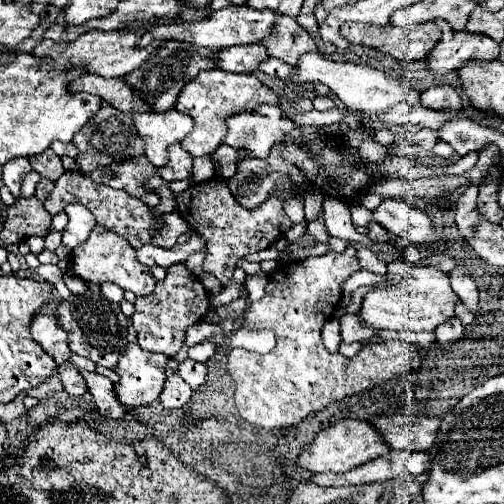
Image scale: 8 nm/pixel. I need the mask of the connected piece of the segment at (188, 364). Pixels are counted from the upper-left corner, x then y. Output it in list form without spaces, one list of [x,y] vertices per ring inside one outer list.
[[[185,359],[183,363],[179,363],[177,367],[177,373],[193,387],[201,387],[201,383],[205,381],[205,375],[207,375],[207,367],[203,363],[197,363],[193,359]]]

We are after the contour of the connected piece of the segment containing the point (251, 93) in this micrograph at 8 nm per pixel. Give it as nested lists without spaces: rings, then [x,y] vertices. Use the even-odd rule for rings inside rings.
[[[211,69],[211,71],[199,71],[199,75],[189,81],[183,91],[179,91],[177,101],[175,101],[175,109],[179,113],[185,113],[193,119],[195,127],[193,131],[187,135],[187,139],[181,141],[181,147],[193,155],[193,157],[203,157],[203,155],[211,155],[225,139],[227,127],[225,127],[225,119],[231,115],[237,115],[241,111],[251,111],[263,103],[271,103],[271,105],[279,105],[291,119],[295,119],[297,115],[293,115],[291,103],[283,99],[281,95],[277,95],[275,91],[271,91],[269,87],[261,85],[259,79],[255,75],[237,75],[237,73],[223,73],[219,69]]]

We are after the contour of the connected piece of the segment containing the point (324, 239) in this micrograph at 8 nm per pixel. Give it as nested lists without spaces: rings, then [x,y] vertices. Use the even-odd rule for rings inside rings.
[[[323,212],[315,221],[309,222],[306,232],[317,242],[327,243],[331,239],[325,227]]]

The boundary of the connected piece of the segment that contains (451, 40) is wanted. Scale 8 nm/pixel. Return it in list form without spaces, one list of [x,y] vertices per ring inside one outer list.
[[[443,29],[443,35],[435,49],[431,51],[427,67],[445,75],[447,71],[463,67],[467,61],[493,61],[499,57],[499,43],[487,39],[485,35],[467,35],[467,31]]]

